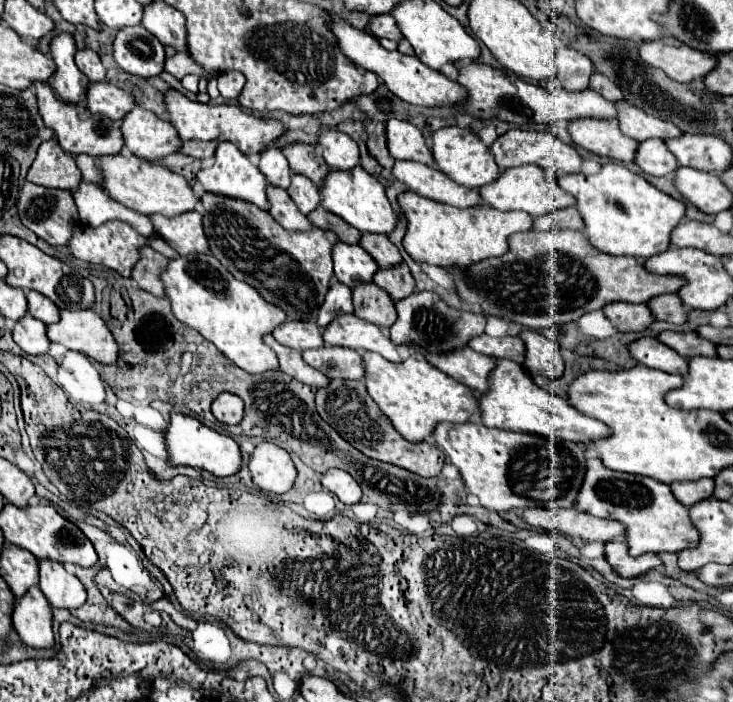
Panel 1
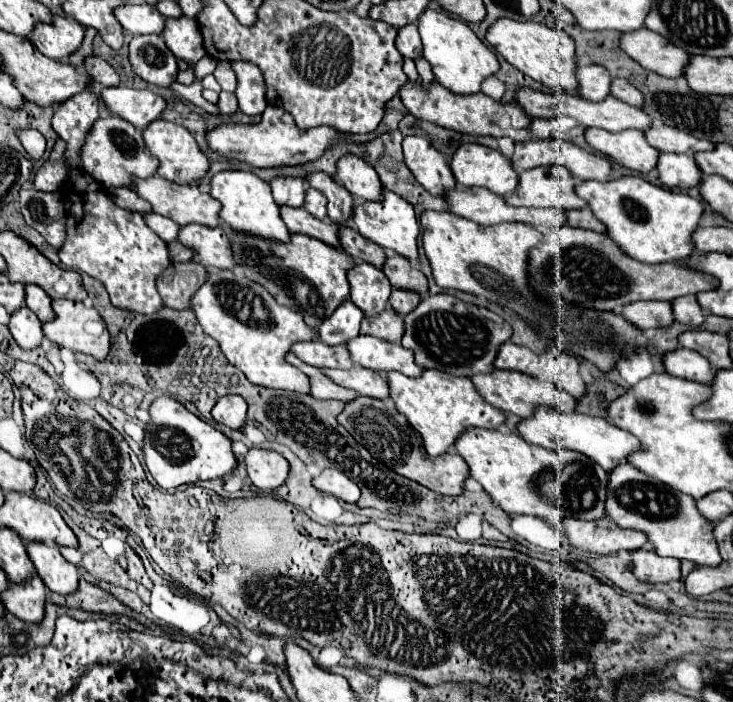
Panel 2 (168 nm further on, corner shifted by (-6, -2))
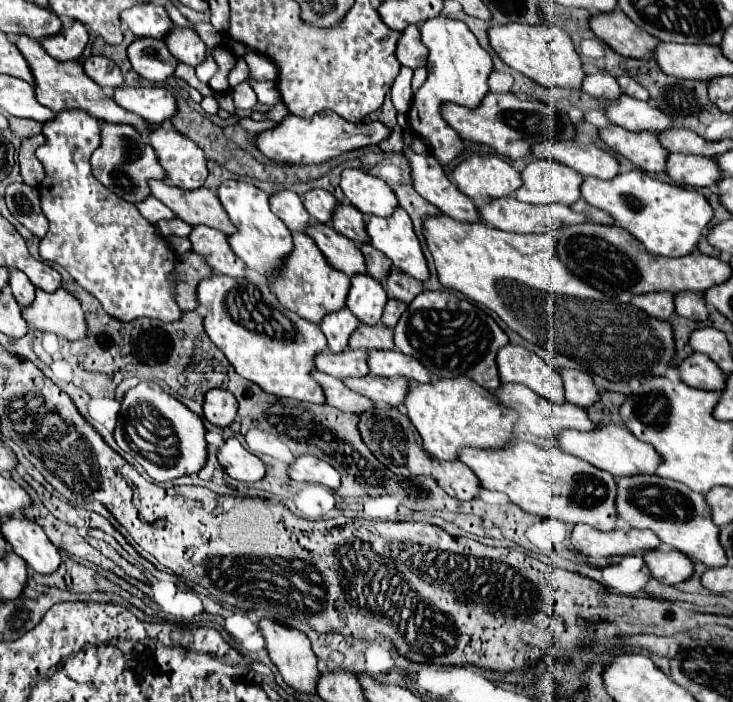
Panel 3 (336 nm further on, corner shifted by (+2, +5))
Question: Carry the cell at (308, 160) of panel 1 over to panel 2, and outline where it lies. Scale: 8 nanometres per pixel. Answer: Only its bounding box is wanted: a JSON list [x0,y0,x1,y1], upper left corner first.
[307,171,353,223]

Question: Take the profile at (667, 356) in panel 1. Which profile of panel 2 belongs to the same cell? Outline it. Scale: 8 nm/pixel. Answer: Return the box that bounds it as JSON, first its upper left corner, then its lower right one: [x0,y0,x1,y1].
[663,347,713,385]

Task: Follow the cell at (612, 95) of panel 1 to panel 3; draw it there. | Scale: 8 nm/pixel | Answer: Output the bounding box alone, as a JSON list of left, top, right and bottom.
[617,76,649,100]

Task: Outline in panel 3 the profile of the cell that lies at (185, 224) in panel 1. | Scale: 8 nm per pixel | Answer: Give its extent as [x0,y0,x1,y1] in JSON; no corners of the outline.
[189,226,245,278]

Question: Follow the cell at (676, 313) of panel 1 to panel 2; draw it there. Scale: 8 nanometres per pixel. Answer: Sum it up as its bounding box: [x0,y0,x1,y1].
[673,295,703,327]

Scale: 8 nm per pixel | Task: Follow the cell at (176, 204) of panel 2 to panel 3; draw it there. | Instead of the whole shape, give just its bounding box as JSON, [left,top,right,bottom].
[149,182,237,236]

